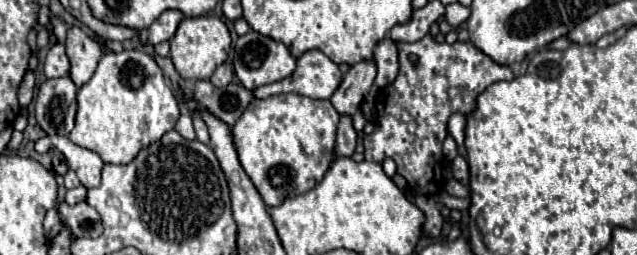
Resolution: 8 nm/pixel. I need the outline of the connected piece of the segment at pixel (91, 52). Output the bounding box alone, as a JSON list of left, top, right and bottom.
[65,27,103,87]

